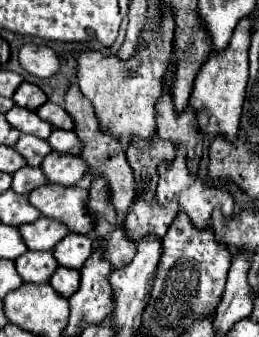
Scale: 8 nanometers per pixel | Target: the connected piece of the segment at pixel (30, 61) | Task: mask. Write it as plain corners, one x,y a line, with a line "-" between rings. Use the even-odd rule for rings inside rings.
24,44
20,48
20,64
26,72
30,72
36,78
50,78
60,68
54,50
44,44

